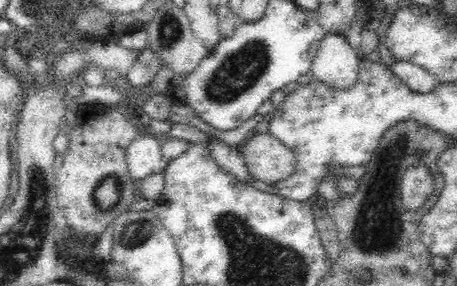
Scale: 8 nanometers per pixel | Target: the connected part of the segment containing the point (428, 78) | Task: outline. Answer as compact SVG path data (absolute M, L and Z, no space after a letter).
M393 60L388 65L389 71L402 81L413 93L427 93L431 91L439 81L426 69L405 60Z

